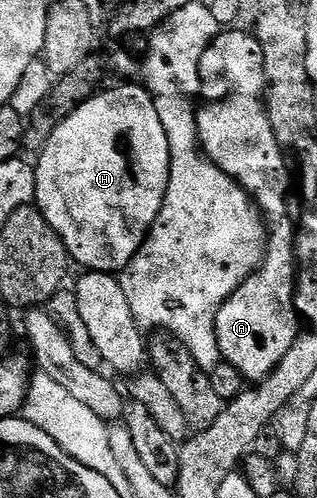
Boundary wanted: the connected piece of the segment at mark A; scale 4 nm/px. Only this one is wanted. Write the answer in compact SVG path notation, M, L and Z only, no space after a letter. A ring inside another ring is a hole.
M223 29L212 43L207 46L201 57L199 81L201 95L209 102L198 108L195 120L199 130L199 146L204 155L229 177L233 177L246 189L247 194L255 200L267 224L267 253L263 266L252 273L233 294L223 302L217 313L215 332L222 362L233 365L247 381L264 379L289 353L289 345L293 345L295 335L301 326L295 313L295 228L293 215L287 212L287 190L292 190L293 175L289 164L283 158L283 151L277 145L277 137L273 133L273 125L269 125L267 116L267 74L263 68L261 45L250 30Z

